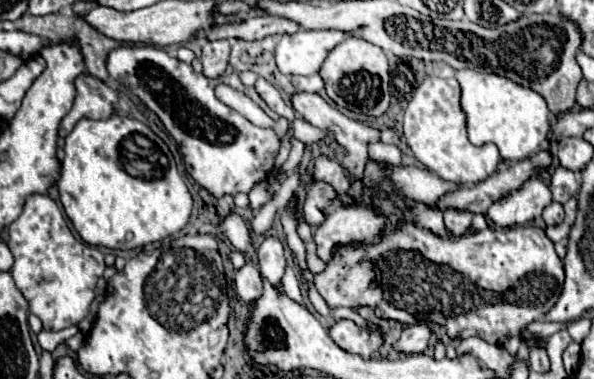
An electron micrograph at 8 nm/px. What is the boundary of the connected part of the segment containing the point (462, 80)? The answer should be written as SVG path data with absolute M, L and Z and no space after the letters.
M458 69L460 107L466 115L468 137L474 145L494 143L502 159L522 161L542 149L550 131L550 111L544 97L496 73L478 73L474 69Z

